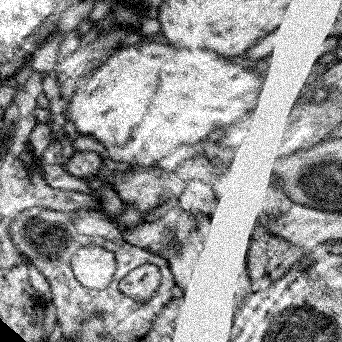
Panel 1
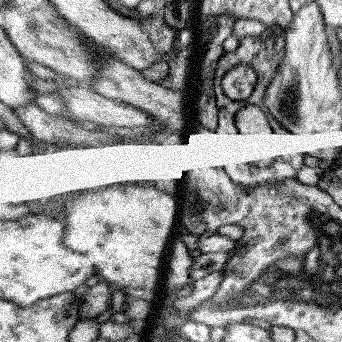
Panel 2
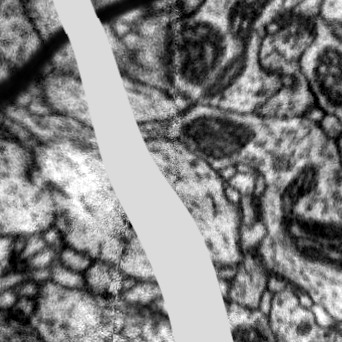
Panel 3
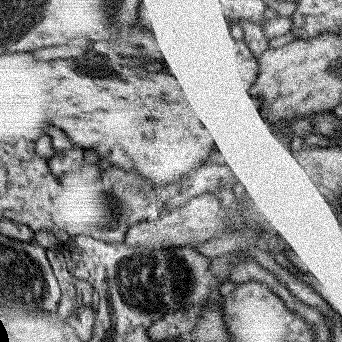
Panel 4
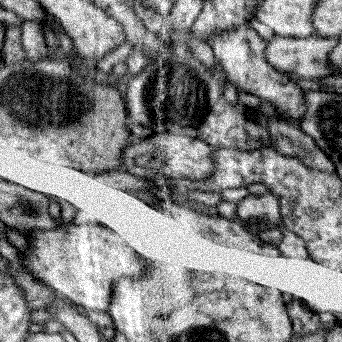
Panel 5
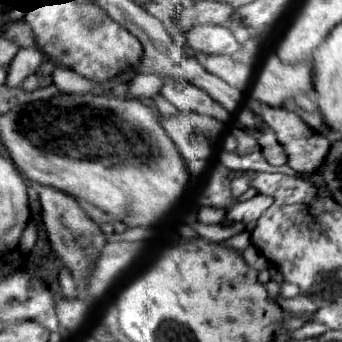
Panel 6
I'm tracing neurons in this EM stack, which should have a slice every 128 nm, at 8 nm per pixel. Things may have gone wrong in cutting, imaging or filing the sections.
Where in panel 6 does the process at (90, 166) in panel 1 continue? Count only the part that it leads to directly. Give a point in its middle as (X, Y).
(256, 207)

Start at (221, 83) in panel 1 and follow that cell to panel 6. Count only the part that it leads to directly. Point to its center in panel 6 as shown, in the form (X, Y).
(190, 311)

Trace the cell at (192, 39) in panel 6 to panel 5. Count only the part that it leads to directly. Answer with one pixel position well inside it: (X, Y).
(191, 3)

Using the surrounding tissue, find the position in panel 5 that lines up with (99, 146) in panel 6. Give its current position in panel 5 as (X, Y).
(76, 121)

